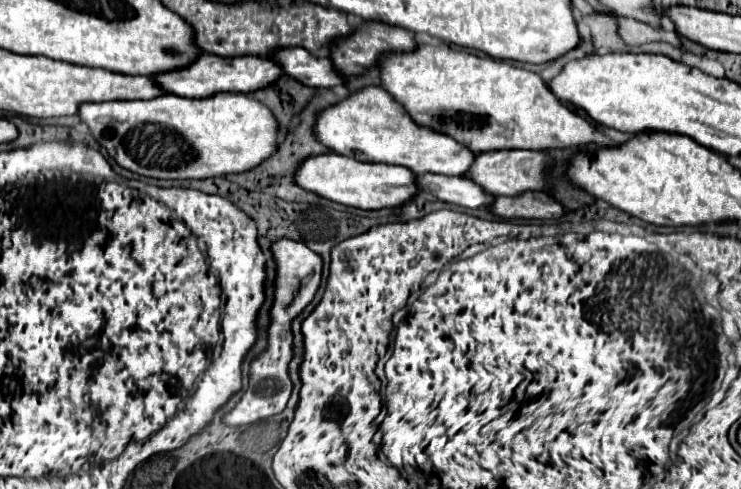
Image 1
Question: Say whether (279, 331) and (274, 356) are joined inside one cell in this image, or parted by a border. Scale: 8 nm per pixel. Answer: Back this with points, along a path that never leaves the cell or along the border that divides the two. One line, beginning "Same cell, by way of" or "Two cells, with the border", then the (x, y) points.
Same cell, by way of (274, 343)

